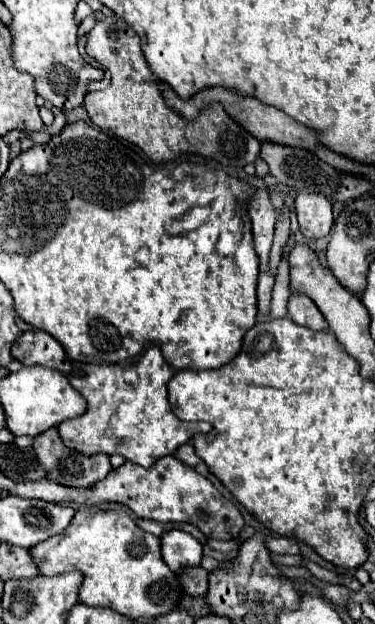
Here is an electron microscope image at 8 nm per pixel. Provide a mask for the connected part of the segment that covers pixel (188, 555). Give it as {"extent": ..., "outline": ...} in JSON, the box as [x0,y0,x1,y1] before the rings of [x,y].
{"extent":[162,530,202,574],"outline":[[[172,530],[162,536],[162,558],[176,574],[186,568],[198,568],[202,556],[202,544],[188,532]]]}

